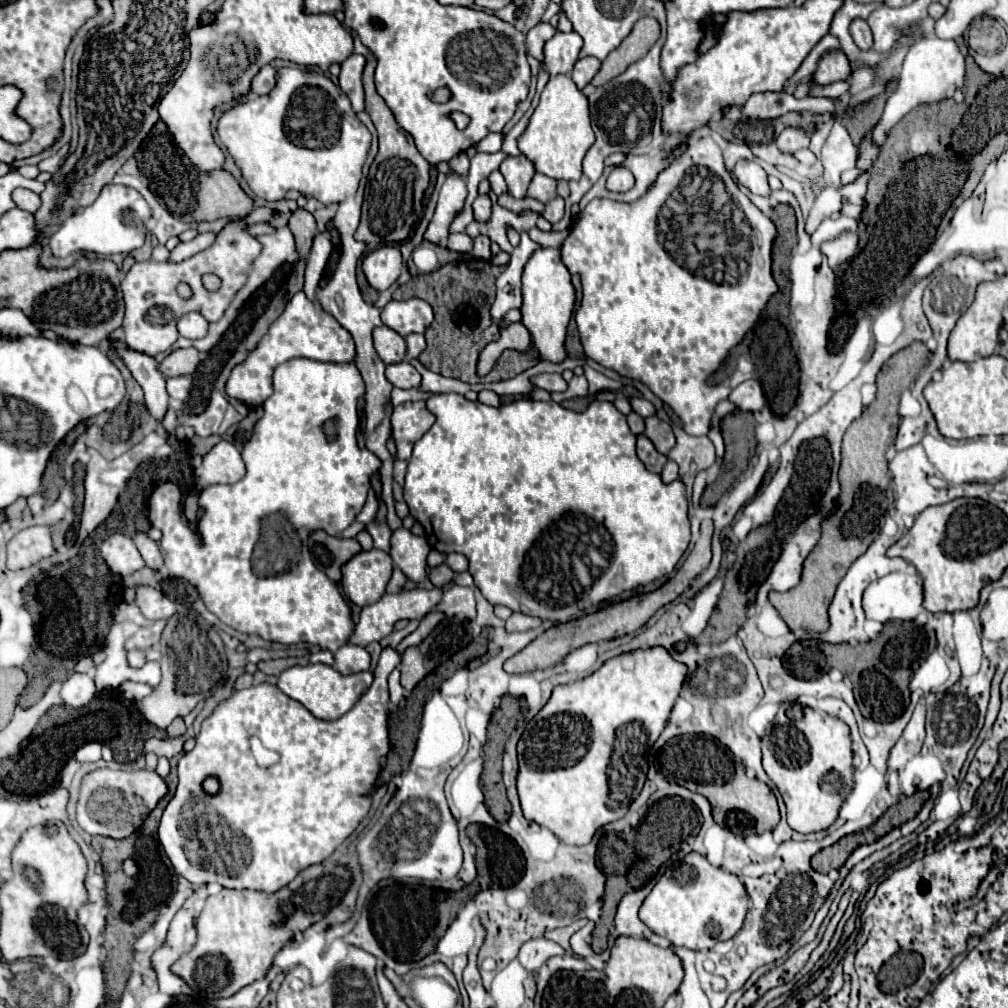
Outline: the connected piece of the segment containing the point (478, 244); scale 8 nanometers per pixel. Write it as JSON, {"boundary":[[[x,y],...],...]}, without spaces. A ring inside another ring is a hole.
{"boundary":[[[478,235],[474,239],[474,249],[472,249],[472,257],[474,259],[490,259],[490,239],[486,235]]]}

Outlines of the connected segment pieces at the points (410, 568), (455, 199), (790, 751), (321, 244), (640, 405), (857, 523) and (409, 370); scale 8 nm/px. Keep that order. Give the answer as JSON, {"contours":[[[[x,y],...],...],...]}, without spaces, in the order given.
{"contours":[[[[400,527],[392,531],[390,537],[390,555],[394,563],[402,569],[402,573],[414,581],[420,583],[426,577],[426,555],[430,553],[430,545],[426,537],[416,537],[408,529]]],[[[450,171],[446,175],[446,181],[440,189],[440,197],[438,197],[438,207],[436,213],[432,217],[432,225],[428,225],[428,233],[424,233],[424,237],[432,243],[440,243],[444,239],[448,239],[448,225],[452,221],[452,217],[462,209],[464,199],[466,199],[466,181]]],[[[788,705],[784,715],[776,715],[772,729],[762,739],[764,769],[768,777],[778,787],[786,807],[788,807],[788,825],[798,833],[816,833],[828,829],[836,817],[838,809],[844,803],[846,793],[852,791],[852,749],[850,749],[850,727],[832,715],[822,715],[802,705]]],[[[318,233],[316,241],[310,249],[308,261],[306,261],[304,293],[308,295],[308,299],[316,299],[316,287],[318,287],[318,281],[320,281],[322,271],[326,267],[326,261],[330,257],[330,251],[332,251],[332,243],[328,239],[328,233]]],[[[632,397],[632,399],[630,399],[630,405],[632,405],[632,409],[634,409],[638,415],[642,415],[642,417],[654,415],[654,405],[652,405],[650,401],[642,399],[642,397]]],[[[920,341],[894,353],[878,373],[876,399],[870,403],[868,409],[864,409],[862,417],[848,427],[842,441],[842,465],[838,471],[840,495],[836,499],[836,507],[832,515],[822,521],[820,541],[804,561],[802,579],[794,589],[786,593],[772,591],[768,595],[770,603],[776,607],[776,611],[786,621],[790,631],[796,631],[796,629],[826,631],[828,629],[828,605],[834,597],[838,583],[846,575],[852,561],[856,561],[856,557],[860,557],[868,549],[872,539],[878,535],[890,505],[892,489],[890,489],[890,477],[888,477],[888,461],[884,455],[886,455],[886,449],[894,443],[896,431],[900,425],[898,401],[900,401],[900,395],[916,379],[922,365],[928,363],[928,355],[930,351]]],[[[408,361],[390,363],[386,367],[386,377],[394,387],[400,387],[400,389],[412,389],[420,385],[420,373]]]]}

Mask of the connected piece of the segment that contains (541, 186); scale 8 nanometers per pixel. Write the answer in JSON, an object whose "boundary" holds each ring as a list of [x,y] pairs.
{"boundary":[[[536,173],[532,177],[532,183],[530,183],[526,195],[532,197],[532,199],[538,199],[542,203],[546,203],[546,201],[550,201],[550,199],[556,197],[556,181],[552,177],[548,177],[548,175]]]}

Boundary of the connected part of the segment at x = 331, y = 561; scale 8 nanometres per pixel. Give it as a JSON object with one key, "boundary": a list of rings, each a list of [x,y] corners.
{"boundary":[[[314,531],[308,537],[308,549],[316,567],[332,581],[340,581],[342,565],[350,557],[354,557],[362,547],[356,539],[340,539],[328,535],[326,531]]]}

